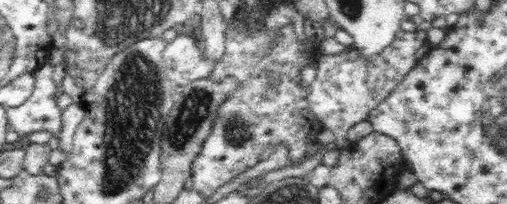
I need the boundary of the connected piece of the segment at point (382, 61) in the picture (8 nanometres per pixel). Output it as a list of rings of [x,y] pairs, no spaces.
[[[398,31],[394,40],[371,59],[364,59],[356,48],[348,48],[338,55],[318,55],[315,59],[316,79],[308,86],[307,101],[309,110],[319,120],[323,128],[333,133],[336,143],[343,149],[350,148],[353,142],[347,138],[347,132],[358,122],[368,120],[373,108],[376,108],[395,89],[401,80],[394,78],[396,72],[409,72],[416,50],[426,44],[426,31]]]

